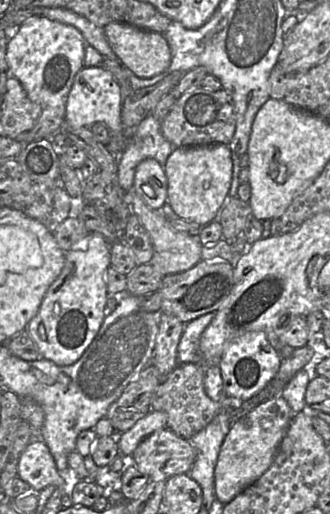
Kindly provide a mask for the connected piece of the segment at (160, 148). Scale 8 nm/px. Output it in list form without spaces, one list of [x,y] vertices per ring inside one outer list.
[[[152,114],[147,115],[134,130],[126,130],[126,132],[129,132],[129,140],[124,150],[118,156],[117,181],[120,187],[127,193],[133,186],[135,169],[142,160],[152,158],[164,167],[167,158],[177,147],[163,136],[161,121]]]

